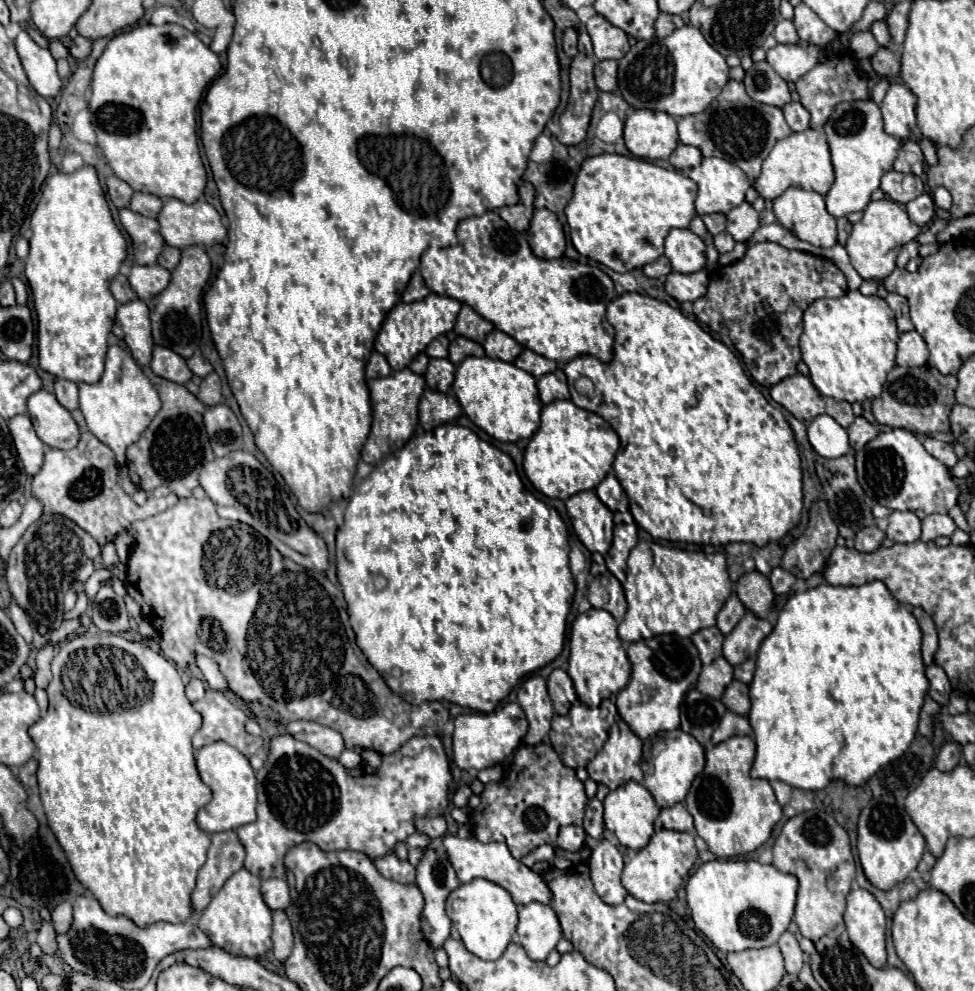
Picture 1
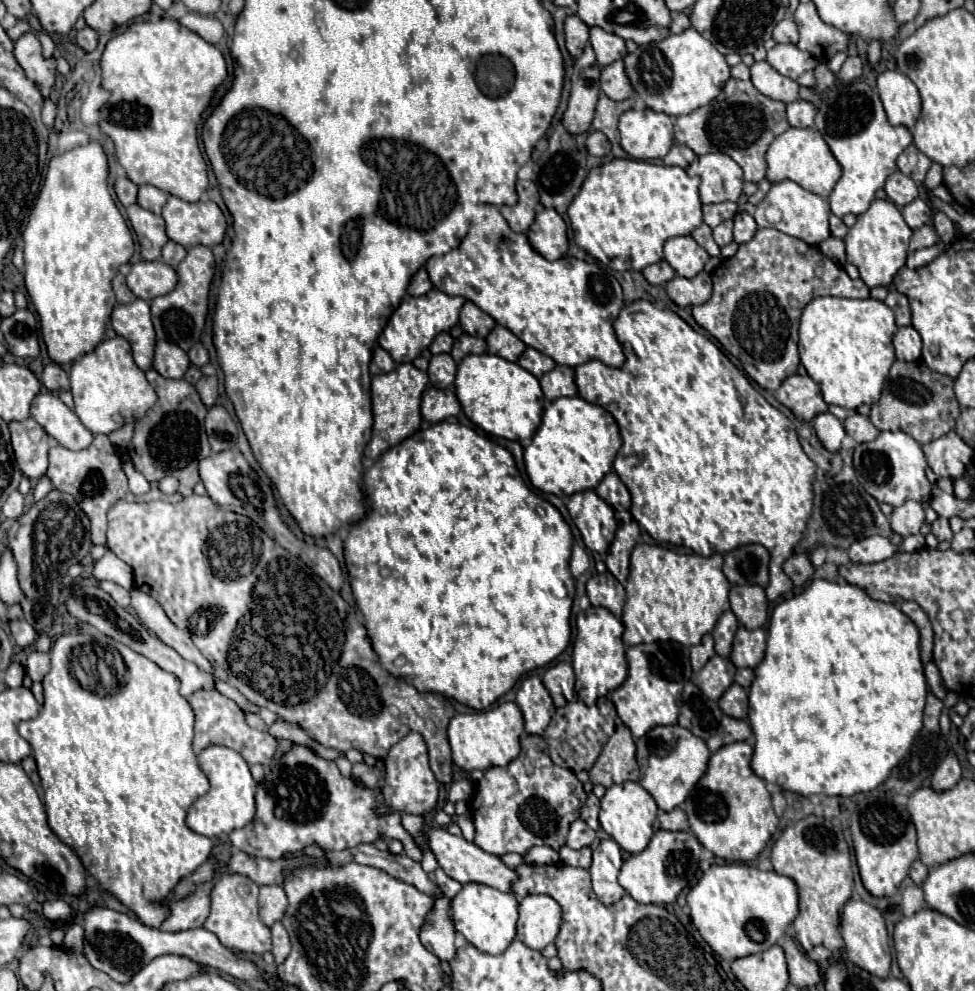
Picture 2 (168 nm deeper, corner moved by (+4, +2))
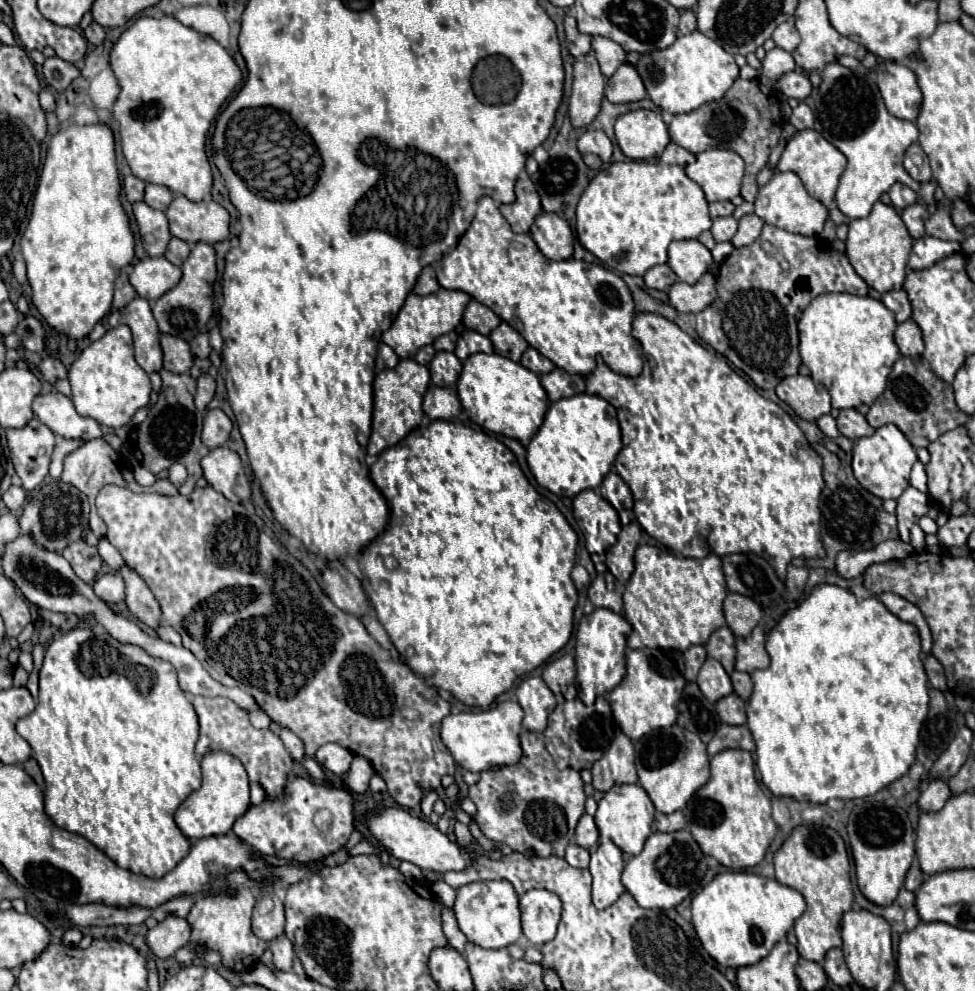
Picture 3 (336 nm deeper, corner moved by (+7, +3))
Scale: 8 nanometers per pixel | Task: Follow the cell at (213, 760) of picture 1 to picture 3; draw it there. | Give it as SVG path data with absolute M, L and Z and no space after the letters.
M209 752L201 760L201 770L201 788L191 792L175 812L175 824L191 840L227 834L233 822L249 808L249 778L243 764L235 756L229 756L227 752Z

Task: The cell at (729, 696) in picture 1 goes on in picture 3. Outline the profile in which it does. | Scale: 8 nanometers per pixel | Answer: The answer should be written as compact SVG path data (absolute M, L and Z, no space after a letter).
M729 694L729 696L721 698L721 700L717 702L717 714L719 714L721 722L725 722L725 724L741 726L741 724L747 722L745 702L743 702L737 694Z

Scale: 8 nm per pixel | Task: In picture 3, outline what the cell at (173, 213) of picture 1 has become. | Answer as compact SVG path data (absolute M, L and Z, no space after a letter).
M175 196L167 208L171 234L189 244L217 244L229 238L229 212L217 202L191 202Z

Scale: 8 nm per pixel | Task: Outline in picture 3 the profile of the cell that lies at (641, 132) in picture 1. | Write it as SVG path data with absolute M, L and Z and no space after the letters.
M635 110L617 118L615 138L623 154L631 160L659 156L669 144L667 124L653 110Z

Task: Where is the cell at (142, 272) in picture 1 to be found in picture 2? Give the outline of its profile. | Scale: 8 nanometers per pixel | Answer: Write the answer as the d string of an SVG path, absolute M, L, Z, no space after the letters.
M140 261L132 265L132 271L126 277L130 291L144 299L150 301L158 295L164 295L174 289L176 285L176 271L162 261Z

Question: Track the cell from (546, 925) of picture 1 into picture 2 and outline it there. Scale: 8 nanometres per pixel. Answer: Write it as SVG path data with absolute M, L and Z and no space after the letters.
M526 895L520 901L518 939L530 949L542 951L554 943L560 929L560 905L548 895Z

